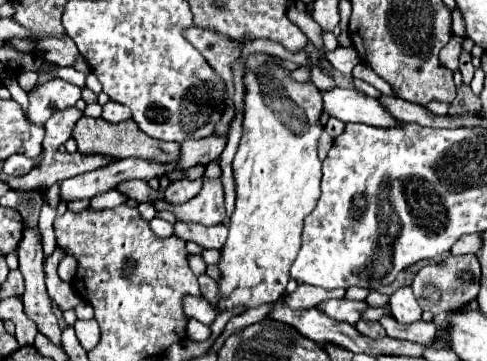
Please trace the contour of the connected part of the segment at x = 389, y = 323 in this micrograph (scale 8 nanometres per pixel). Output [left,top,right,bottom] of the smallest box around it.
[379,313,441,343]

